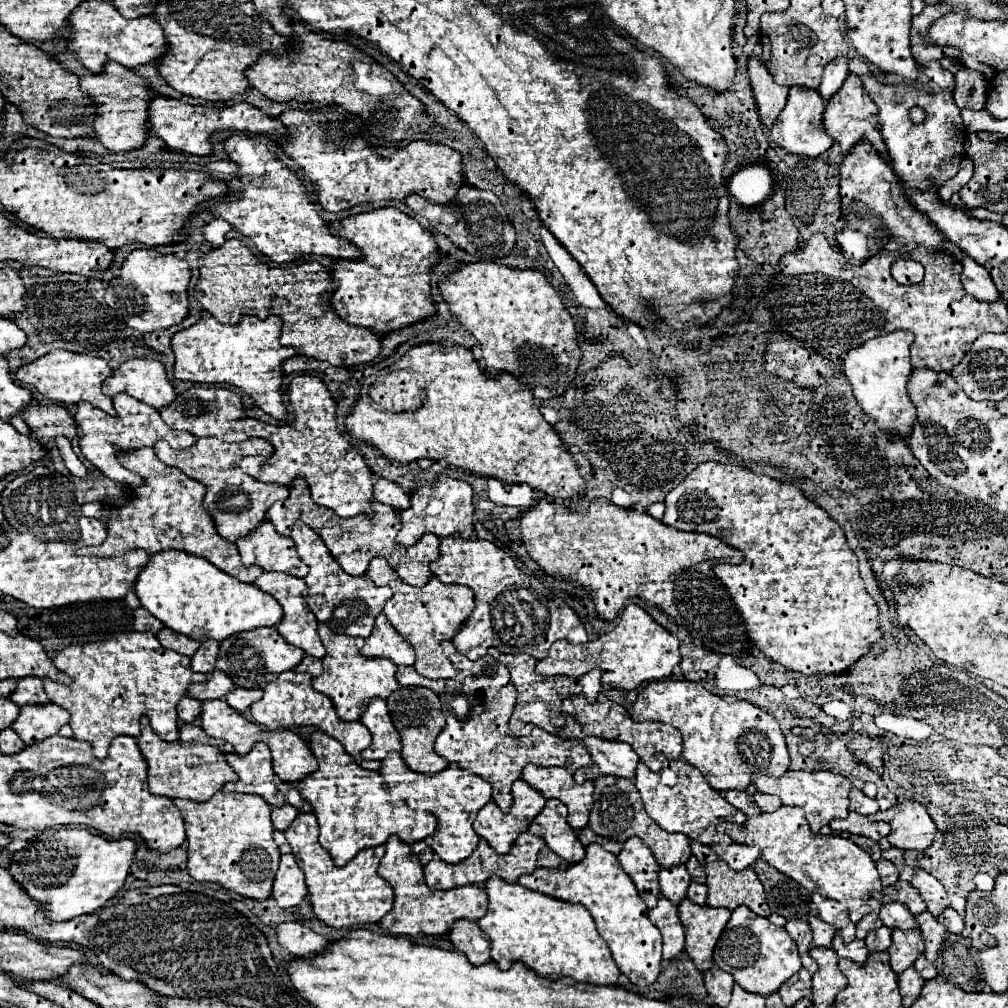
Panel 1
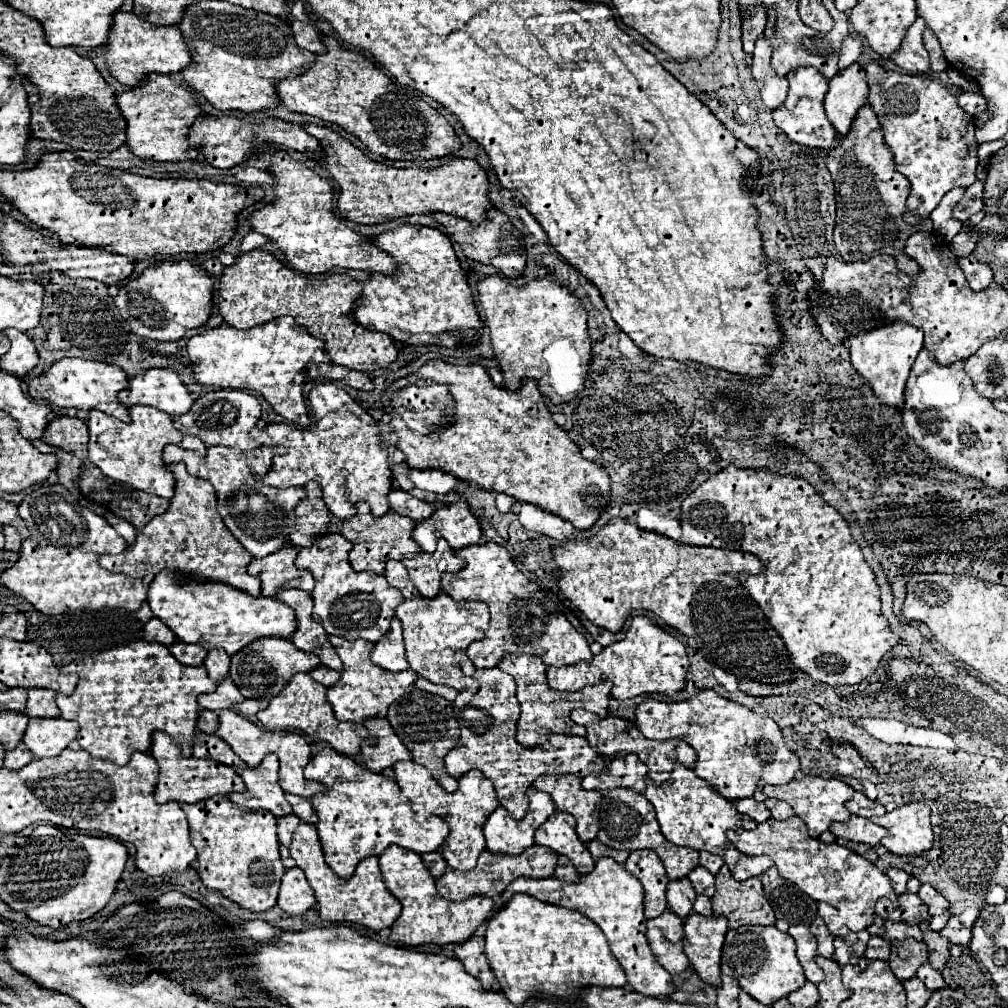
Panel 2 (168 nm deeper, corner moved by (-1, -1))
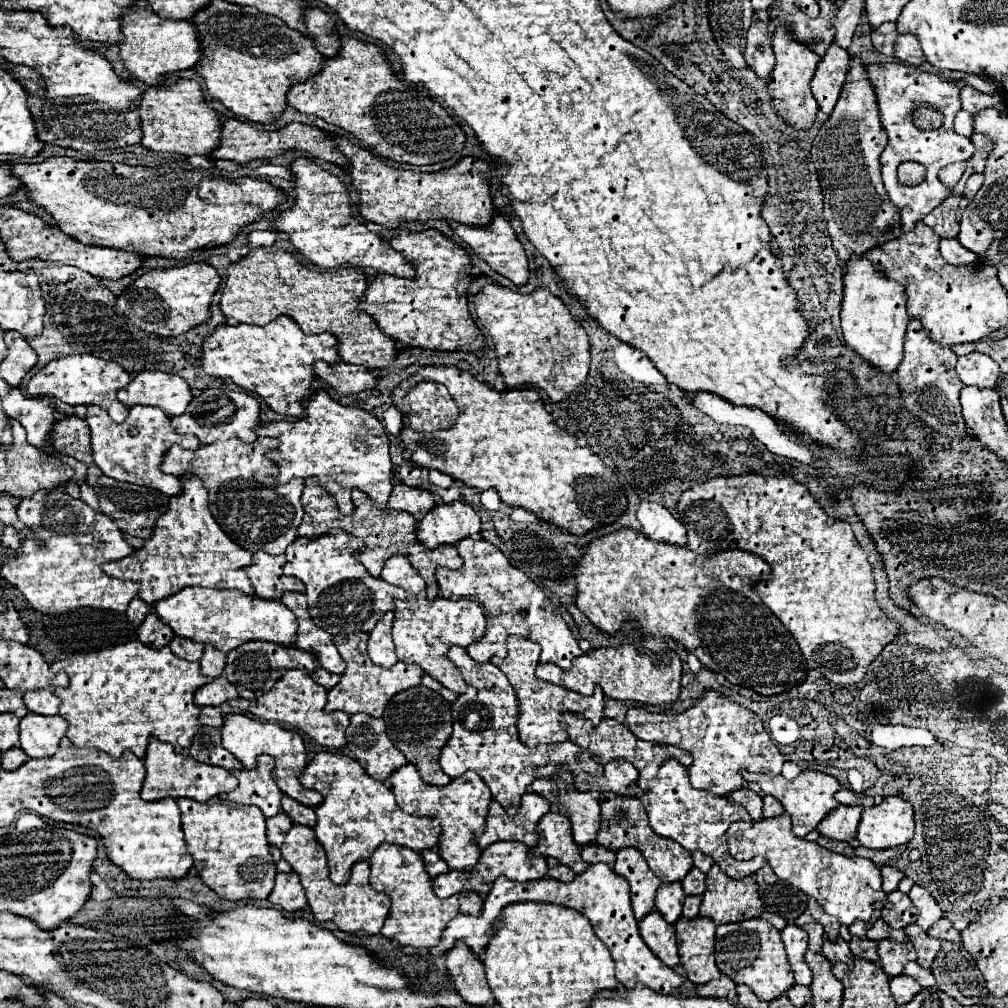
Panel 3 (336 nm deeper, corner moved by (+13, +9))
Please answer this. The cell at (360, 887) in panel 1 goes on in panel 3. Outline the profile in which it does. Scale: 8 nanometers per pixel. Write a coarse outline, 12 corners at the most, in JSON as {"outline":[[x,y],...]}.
{"outline":[[294,825],[282,857],[298,873],[316,921],[378,935],[390,897],[360,861],[346,885],[328,881],[314,829]]}

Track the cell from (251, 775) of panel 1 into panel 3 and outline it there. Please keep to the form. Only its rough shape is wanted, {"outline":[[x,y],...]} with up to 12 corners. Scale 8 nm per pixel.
{"outline":[[258,757],[256,769],[234,771],[238,787],[226,801],[256,805],[278,815],[282,791],[270,775],[274,759]]}

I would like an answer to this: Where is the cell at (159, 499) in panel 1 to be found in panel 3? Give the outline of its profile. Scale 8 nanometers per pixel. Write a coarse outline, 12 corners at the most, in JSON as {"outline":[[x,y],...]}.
{"outline":[[198,477],[154,537],[102,569],[156,601],[184,587],[254,595],[252,553],[214,521]]}

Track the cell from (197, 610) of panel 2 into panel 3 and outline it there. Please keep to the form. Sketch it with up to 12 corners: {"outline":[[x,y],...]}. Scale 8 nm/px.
{"outline":[[186,587],[156,603],[178,637],[224,653],[248,641],[294,647],[284,603]]}

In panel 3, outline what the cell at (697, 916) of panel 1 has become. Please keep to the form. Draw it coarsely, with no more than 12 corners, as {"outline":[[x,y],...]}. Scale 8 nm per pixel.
{"outline":[[680,917],[680,963],[704,985],[720,977],[714,959],[714,921]]}

